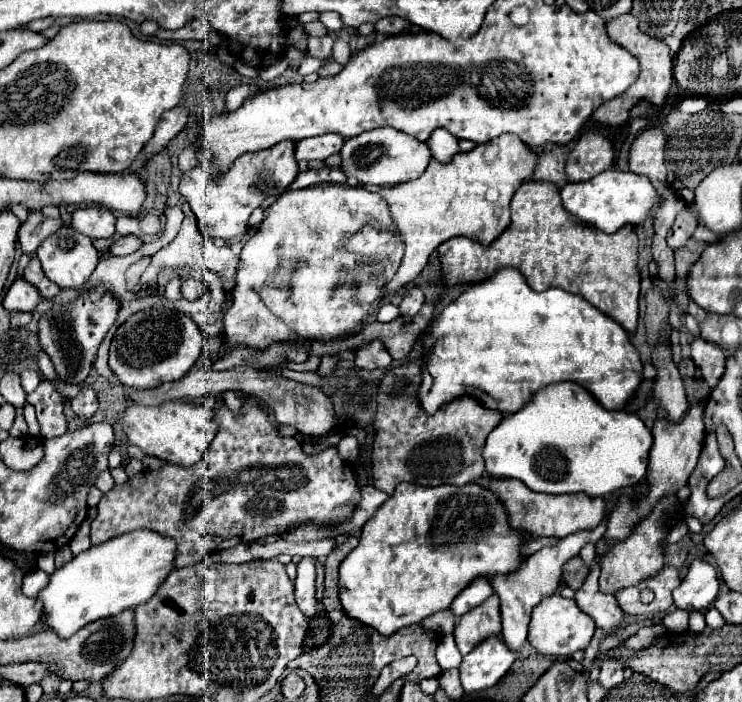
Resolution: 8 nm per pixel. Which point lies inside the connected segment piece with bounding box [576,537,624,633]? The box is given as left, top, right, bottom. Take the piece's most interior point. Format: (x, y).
(602, 607)

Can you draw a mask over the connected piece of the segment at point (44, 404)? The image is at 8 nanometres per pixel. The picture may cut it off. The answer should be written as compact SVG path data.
M44 379L38 389L28 395L28 403L36 409L40 435L44 439L54 439L68 431L68 421L64 415L64 395L58 391L54 381Z

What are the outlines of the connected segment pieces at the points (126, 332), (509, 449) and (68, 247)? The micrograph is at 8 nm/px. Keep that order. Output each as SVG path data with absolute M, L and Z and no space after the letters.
M162 309L140 311L118 327L110 343L108 365L122 385L134 389L154 389L166 381L182 379L198 361L202 345L204 335L190 315Z
M556 383L538 389L538 393L534 393L534 397L520 411L506 415L486 437L482 455L488 475L520 479L532 491L552 495L586 493L590 497L604 497L616 489L634 487L644 479L650 447L652 433L634 413L604 409L578 383Z
M62 227L58 233L44 239L44 243L36 251L36 257L42 263L44 275L62 289L80 289L88 281L88 277L92 275L92 271L96 269L100 261L98 251L94 249L92 241L84 237L82 233L74 231L72 227Z

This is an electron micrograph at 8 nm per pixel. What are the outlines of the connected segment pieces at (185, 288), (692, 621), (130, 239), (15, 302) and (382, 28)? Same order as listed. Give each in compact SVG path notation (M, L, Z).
M188 277L188 279L180 279L180 293L182 293L184 299L194 301L194 299L198 299L202 295L208 295L208 289L206 289L206 285L202 281L196 281L196 279Z
M694 611L694 613L690 613L689 617L689 630L693 633L701 633L706 627L706 623L704 623L704 613L700 613L700 611Z
M124 235L124 237L118 237L112 245L112 253L114 255L130 255L134 251L138 251L142 247L142 239L136 237L136 235Z
M16 279L2 301L4 309L8 311L34 311L38 303L40 303L38 291L24 279Z
M384 17L380 19L376 25L376 33L384 33L384 35L398 35L408 27L408 21L400 19L400 17Z

